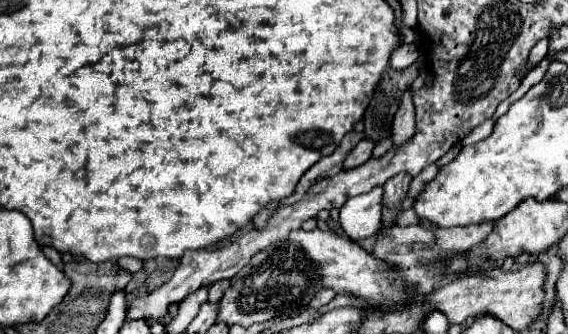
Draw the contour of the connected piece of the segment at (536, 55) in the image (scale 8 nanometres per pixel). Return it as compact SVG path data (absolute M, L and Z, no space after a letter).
M541 39L535 47L533 47L533 51L531 51L531 55L529 55L529 67L533 67L533 65L537 65L539 61L543 61L545 59L545 55L547 55L547 51L549 51L549 41L547 39Z

